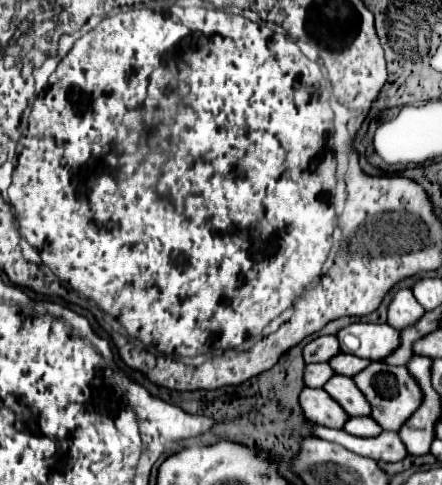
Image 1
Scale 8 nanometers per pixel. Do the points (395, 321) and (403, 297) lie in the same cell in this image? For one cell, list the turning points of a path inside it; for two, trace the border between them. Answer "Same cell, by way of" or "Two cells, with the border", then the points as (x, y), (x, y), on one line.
Same cell, by way of (392, 313)

